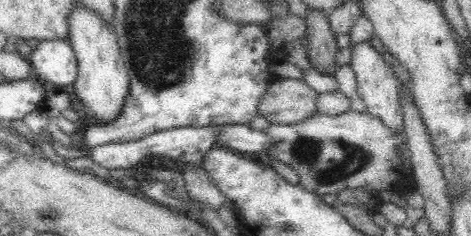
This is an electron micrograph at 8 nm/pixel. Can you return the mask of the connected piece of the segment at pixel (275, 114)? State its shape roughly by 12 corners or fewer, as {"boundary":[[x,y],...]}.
{"boundary":[[275,79],[258,115],[296,124],[317,113],[318,95],[302,79]]}

